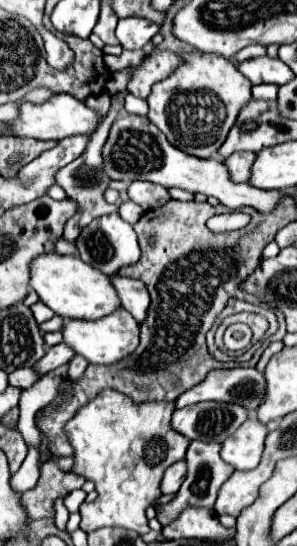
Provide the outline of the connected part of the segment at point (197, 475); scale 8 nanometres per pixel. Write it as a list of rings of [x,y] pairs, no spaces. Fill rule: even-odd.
[[[191,441],[189,449],[187,449],[187,457],[185,457],[185,459],[187,459],[187,465],[189,465],[187,477],[185,477],[185,481],[183,481],[183,485],[181,485],[177,497],[175,497],[171,503],[163,505],[163,507],[157,511],[157,519],[159,519],[161,527],[165,527],[165,525],[169,525],[171,521],[175,521],[177,515],[179,515],[183,509],[187,509],[187,507],[207,507],[207,509],[213,509],[221,485],[223,485],[223,483],[233,475],[233,471],[235,471],[233,465],[229,465],[229,463],[225,463],[225,461],[221,459],[219,451],[221,451],[221,445],[219,445],[219,443]]]

